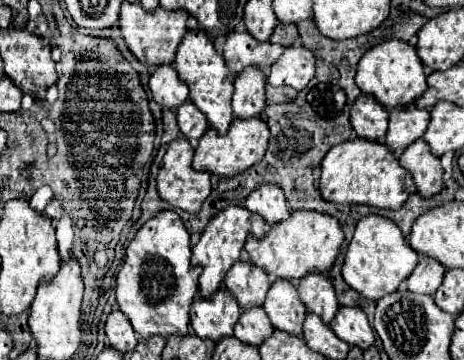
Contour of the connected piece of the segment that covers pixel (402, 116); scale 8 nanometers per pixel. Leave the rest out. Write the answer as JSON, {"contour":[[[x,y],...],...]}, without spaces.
{"contour":[[[414,105],[410,107],[396,107],[390,111],[390,125],[384,137],[386,145],[392,151],[408,147],[412,141],[424,135],[430,121],[430,111],[420,111]]]}

